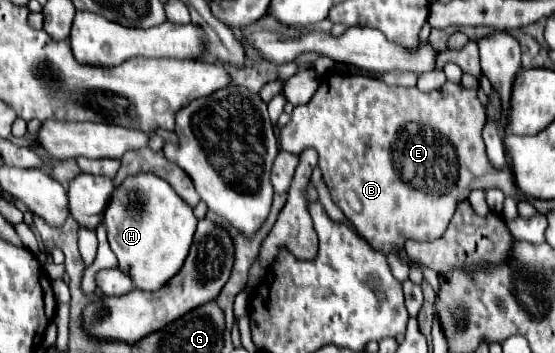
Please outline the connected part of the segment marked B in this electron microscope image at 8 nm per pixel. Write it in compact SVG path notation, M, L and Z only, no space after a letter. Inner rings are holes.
M333 72L331 76L321 78L319 90L307 104L295 106L291 122L281 128L281 150L301 154L305 148L315 148L319 152L319 168L327 188L331 190L331 198L341 208L345 218L351 220L355 232L371 248L383 254L401 254L407 240L431 242L439 238L447 230L457 202L467 200L469 192L477 188L497 188L509 198L517 196L517 186L513 186L513 170L509 166L491 166L485 154L485 144L481 138L485 120L487 114L477 98L477 90L465 90L453 82L445 82L439 90L425 94L417 88L363 88L363 78ZM405 122L425 122L425 126L437 126L437 130L441 130L441 134L453 142L453 150L457 150L457 182L453 182L445 194L433 194L433 190L413 190L409 182L401 182L401 174L397 174L397 166L393 166L393 158L389 158L389 146L393 146L397 130L401 130Z

